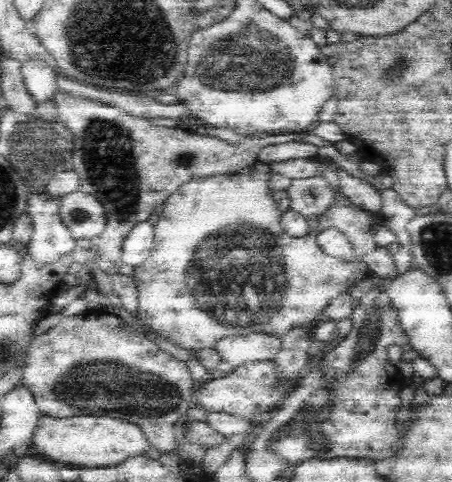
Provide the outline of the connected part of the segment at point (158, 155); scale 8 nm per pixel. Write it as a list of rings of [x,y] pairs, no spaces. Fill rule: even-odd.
[[[56,90],[53,98],[58,111],[60,112],[60,123],[64,124],[73,135],[73,150],[71,162],[73,171],[78,173],[81,180],[79,189],[93,194],[106,211],[106,228],[94,238],[96,244],[95,252],[104,260],[110,261],[109,274],[118,273],[118,264],[121,260],[122,245],[125,244],[126,237],[130,230],[139,223],[148,221],[151,215],[156,212],[160,204],[164,204],[170,194],[174,194],[180,186],[198,177],[211,177],[214,175],[224,175],[234,173],[240,169],[251,166],[256,160],[258,153],[266,146],[283,144],[285,139],[290,141],[300,140],[305,133],[291,133],[285,138],[278,135],[263,135],[262,137],[247,139],[241,144],[228,144],[228,142],[218,140],[209,135],[202,136],[191,132],[185,127],[156,126],[150,120],[130,115],[128,111],[121,107],[110,106],[98,100],[88,98],[76,98],[62,90]]]

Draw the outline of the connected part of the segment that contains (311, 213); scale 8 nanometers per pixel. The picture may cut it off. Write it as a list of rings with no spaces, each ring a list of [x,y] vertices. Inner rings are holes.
[[[322,176],[307,179],[292,179],[287,188],[290,197],[290,209],[307,221],[320,219],[334,202],[335,193]]]

